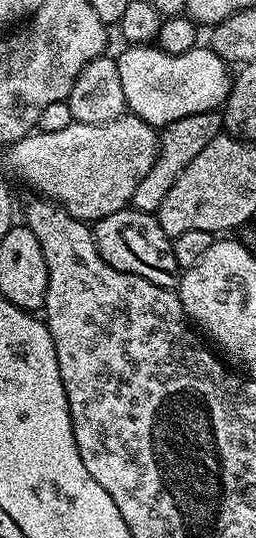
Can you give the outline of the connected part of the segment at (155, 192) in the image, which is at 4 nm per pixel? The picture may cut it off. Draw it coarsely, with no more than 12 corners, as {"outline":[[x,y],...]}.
{"outline":[[219,111],[170,122],[131,207],[155,213],[178,174],[221,135]]}

